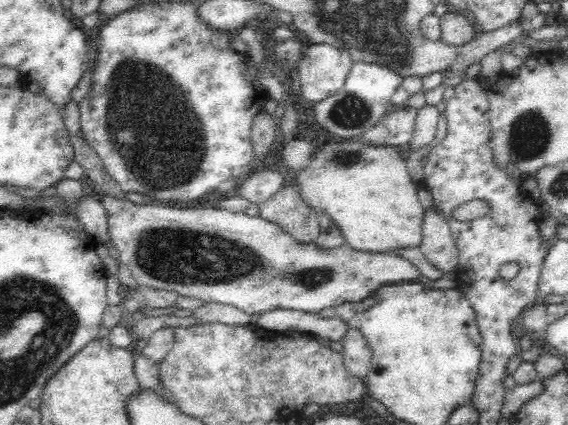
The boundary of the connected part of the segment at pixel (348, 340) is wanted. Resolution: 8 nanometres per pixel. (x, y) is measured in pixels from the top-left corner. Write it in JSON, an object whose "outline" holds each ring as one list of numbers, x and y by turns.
{"outline":[[349,328,343,338,343,362,350,374,358,379,367,376,371,366,371,351,359,328]]}

